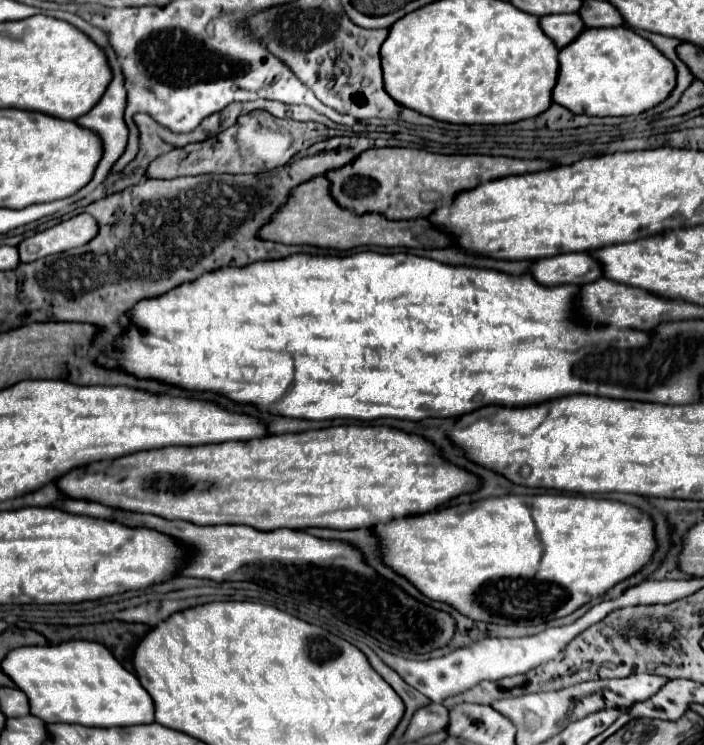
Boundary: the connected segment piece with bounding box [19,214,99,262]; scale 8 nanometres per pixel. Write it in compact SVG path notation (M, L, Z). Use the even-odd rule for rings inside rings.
M79 214L45 232L25 238L19 244L19 258L21 262L33 262L49 254L59 254L63 250L77 248L91 242L97 232L99 232L97 220L91 214Z

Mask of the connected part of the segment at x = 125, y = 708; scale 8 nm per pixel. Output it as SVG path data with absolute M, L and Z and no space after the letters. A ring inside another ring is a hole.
M71 640L57 646L23 646L9 652L1 662L1 668L13 682L27 694L31 714L51 722L67 722L81 726L133 726L133 724L153 724L155 722L155 704L149 692L139 684L137 676L121 666L121 662L99 642Z

